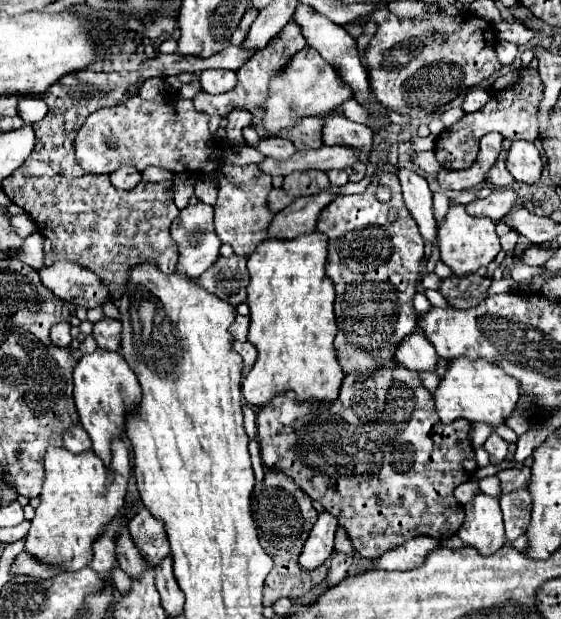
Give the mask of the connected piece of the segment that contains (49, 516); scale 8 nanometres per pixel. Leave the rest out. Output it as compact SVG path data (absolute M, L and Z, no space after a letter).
M119 439L113 441L111 471L115 473L115 481L107 489L107 469L93 451L75 455L59 447L47 449L47 477L41 491L41 505L37 507L31 529L25 537L25 551L33 559L45 565L57 565L65 571L79 571L91 561L93 541L103 533L105 525L117 515L117 511L125 503L125 491L129 481L129 451Z

